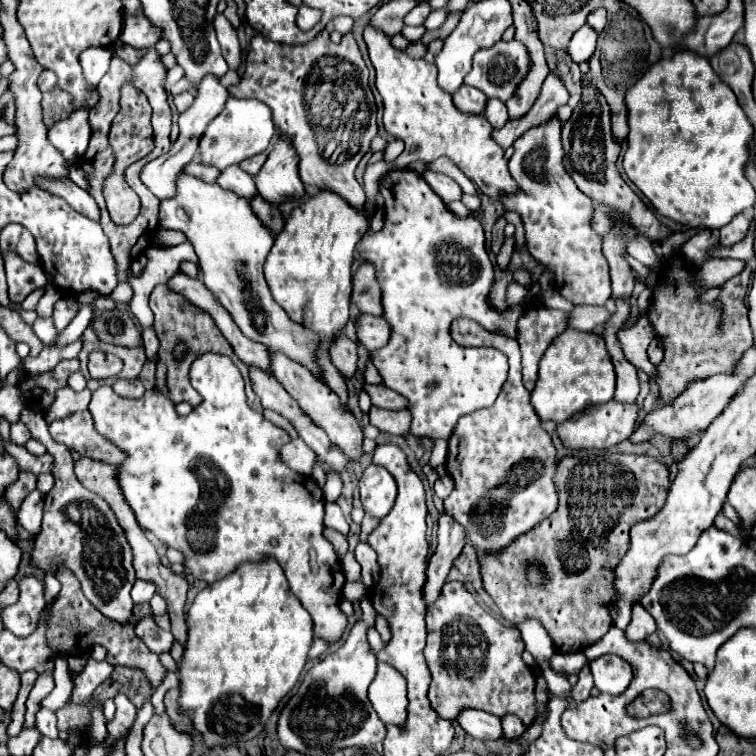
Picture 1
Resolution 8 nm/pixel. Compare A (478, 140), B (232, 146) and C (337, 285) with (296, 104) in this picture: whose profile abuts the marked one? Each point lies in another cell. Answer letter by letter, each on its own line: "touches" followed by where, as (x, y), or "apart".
A: touches (365, 195)
B: touches (261, 102)
C: touches (341, 196)

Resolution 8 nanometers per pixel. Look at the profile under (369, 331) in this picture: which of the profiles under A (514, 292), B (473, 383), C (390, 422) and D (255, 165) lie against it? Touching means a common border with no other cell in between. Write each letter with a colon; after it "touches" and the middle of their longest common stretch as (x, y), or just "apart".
A: apart
B: touches (388, 336)
C: apart
D: apart

